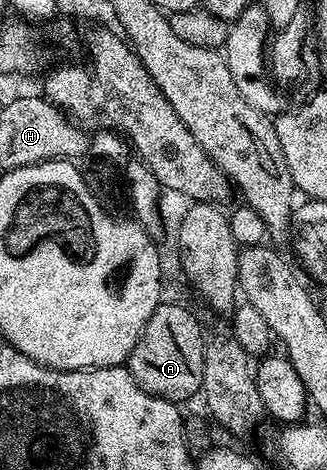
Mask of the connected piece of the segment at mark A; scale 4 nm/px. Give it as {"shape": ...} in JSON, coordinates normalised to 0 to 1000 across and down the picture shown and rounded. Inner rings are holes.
{"shape":[[[489,645],[468,670],[456,670],[456,687],[443,687],[437,711],[382,770],[413,813],[446,836],[538,857],[563,857],[618,830],[621,700],[566,651],[560,645]]]}

